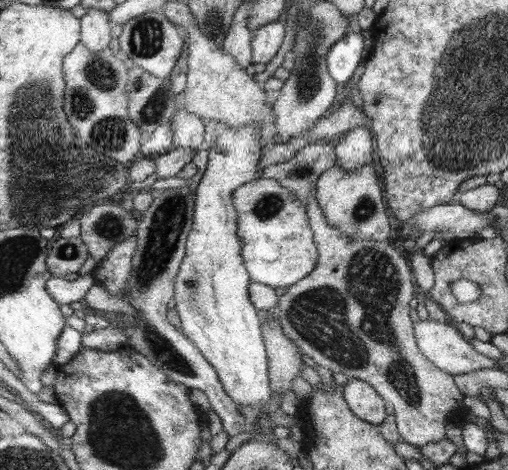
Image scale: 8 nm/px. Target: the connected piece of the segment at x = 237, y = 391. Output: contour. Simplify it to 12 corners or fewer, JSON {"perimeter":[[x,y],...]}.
{"perimeter":[[260,129],[215,136],[173,305],[224,392],[271,398],[232,193]]}

